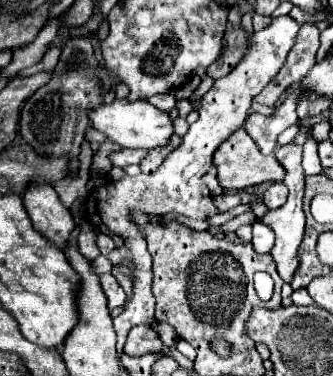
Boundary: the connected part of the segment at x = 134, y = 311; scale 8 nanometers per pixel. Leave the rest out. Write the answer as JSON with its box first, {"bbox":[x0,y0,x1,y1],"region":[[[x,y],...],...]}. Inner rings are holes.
{"bbox":[88,16,300,358],"region":[[[278,16],[260,32],[254,32],[250,40],[250,52],[242,58],[242,62],[224,78],[216,80],[208,94],[202,98],[202,106],[198,108],[200,118],[190,124],[188,132],[182,136],[182,144],[174,148],[162,166],[152,174],[138,174],[134,178],[120,178],[118,182],[106,182],[88,196],[88,216],[96,224],[96,228],[104,234],[110,234],[116,242],[116,250],[108,254],[114,268],[120,266],[122,258],[130,258],[136,264],[136,270],[132,272],[134,278],[134,296],[130,302],[124,304],[124,312],[114,318],[114,330],[118,334],[116,342],[116,356],[122,358],[122,346],[126,340],[126,334],[136,324],[154,324],[154,296],[150,292],[150,266],[148,266],[148,250],[146,250],[146,238],[142,234],[142,228],[132,220],[132,210],[140,210],[148,216],[168,216],[168,214],[180,214],[180,194],[186,188],[194,188],[194,218],[208,220],[220,210],[212,204],[212,196],[208,194],[208,188],[200,182],[200,178],[212,168],[212,154],[230,132],[240,128],[248,116],[252,98],[270,84],[270,80],[278,74],[278,70],[284,66],[288,52],[292,50],[296,36],[298,36],[300,24],[290,16]]]}

